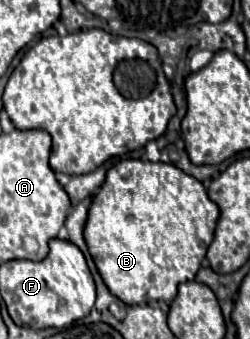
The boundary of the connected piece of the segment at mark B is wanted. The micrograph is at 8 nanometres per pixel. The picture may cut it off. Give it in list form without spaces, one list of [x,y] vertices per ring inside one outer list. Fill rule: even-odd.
[[[122,159],[108,169],[106,181],[92,199],[84,225],[84,239],[108,291],[122,303],[170,303],[176,297],[176,287],[194,279],[196,271],[200,269],[206,249],[212,243],[218,215],[220,211],[216,203],[210,201],[204,185],[192,175],[186,175],[178,167],[162,161],[152,163],[142,159]]]

